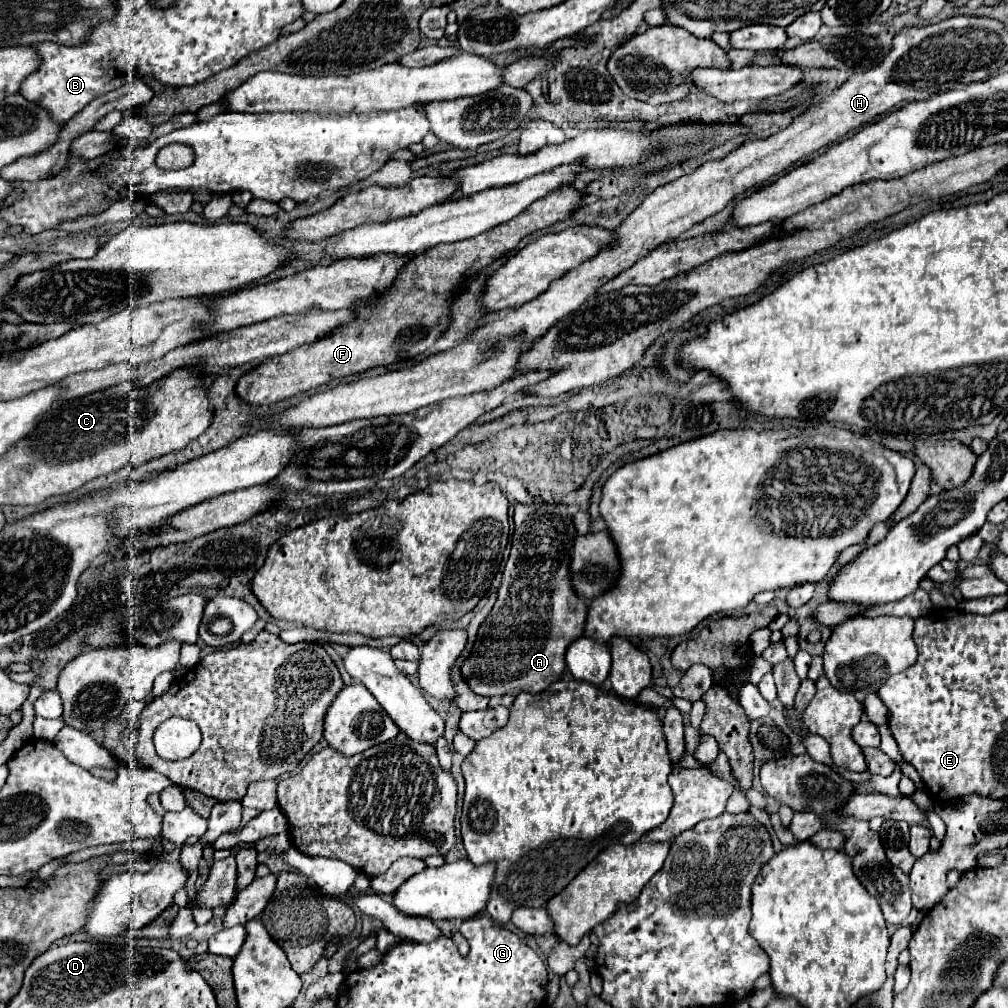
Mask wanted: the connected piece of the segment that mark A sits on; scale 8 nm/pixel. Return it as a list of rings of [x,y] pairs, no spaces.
[[[533,502],[529,506],[515,506],[515,532],[511,540],[511,554],[503,570],[499,598],[487,620],[479,626],[477,640],[461,666],[461,676],[469,688],[479,696],[505,696],[531,692],[541,694],[565,674],[565,652],[571,642],[583,636],[587,604],[581,600],[569,582],[569,550],[575,540],[575,526],[565,506]]]

